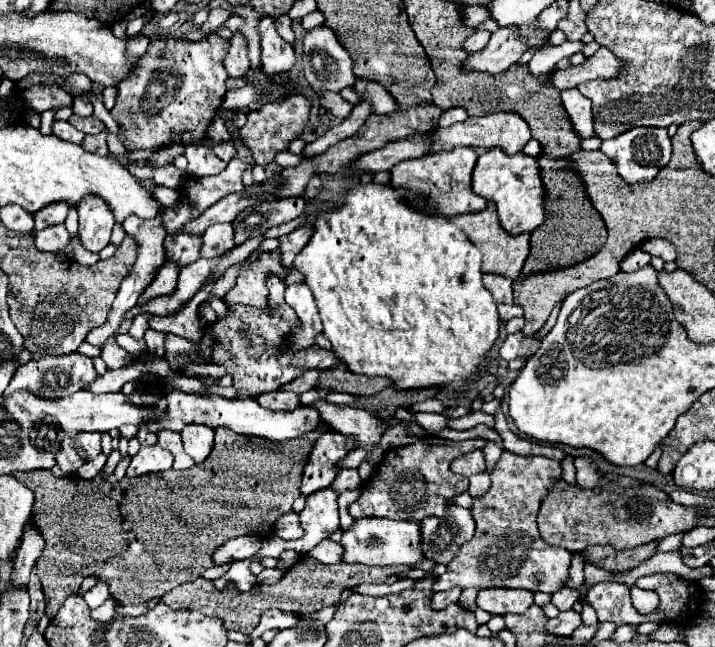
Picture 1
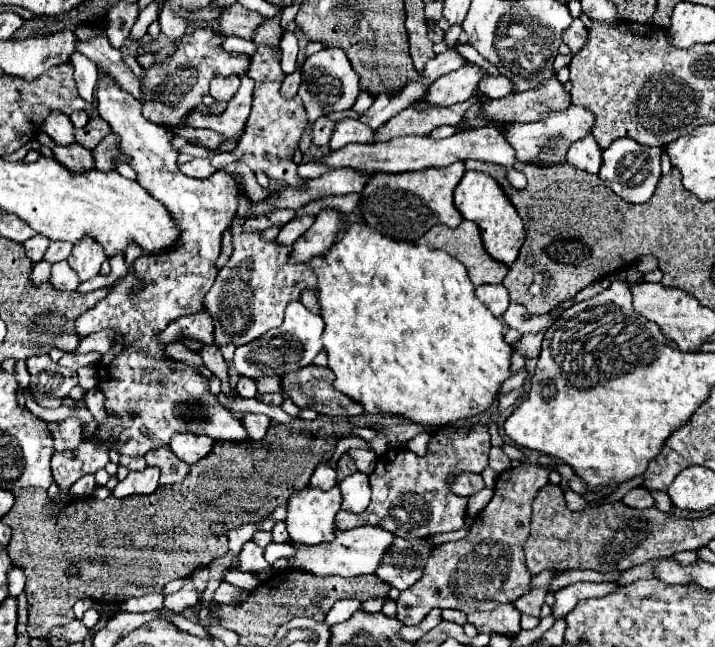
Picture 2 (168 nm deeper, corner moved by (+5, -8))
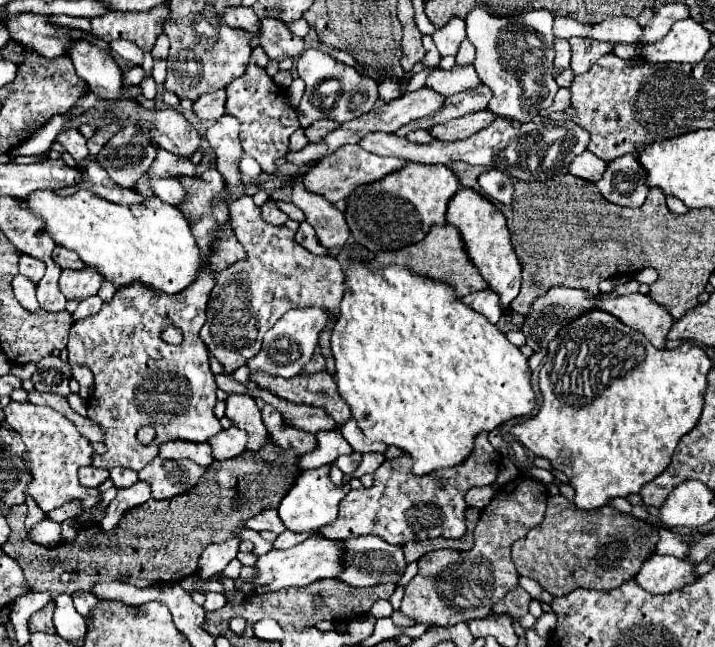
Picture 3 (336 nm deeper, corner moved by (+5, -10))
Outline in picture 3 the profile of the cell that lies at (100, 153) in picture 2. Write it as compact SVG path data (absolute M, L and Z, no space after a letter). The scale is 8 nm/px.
M137 126L121 128L97 154L97 162L109 172L113 182L123 188L135 188L135 182L155 160L157 150Z

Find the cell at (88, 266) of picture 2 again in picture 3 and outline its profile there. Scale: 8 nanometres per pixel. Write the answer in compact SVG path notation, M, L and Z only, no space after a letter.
M85 266L81 270L63 270L59 278L59 288L67 300L85 300L87 296L97 294L101 280L101 274L97 274L91 266Z

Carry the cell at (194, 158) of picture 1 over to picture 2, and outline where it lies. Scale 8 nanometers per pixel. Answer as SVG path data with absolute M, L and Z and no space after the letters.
M193 158L185 164L181 164L179 170L191 178L209 178L215 172L215 168L211 166L211 162L207 158Z

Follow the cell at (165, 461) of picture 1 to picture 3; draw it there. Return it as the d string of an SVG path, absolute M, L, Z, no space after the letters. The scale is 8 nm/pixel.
M139 480L139 482L135 482L133 486L125 488L125 490L119 490L117 496L115 496L115 500L107 506L105 518L99 522L101 528L105 528L107 532L113 532L115 526L117 526L117 522L119 522L119 518L121 518L127 510L131 510L131 508L135 508L135 506L141 506L141 504L147 502L149 498L151 498L149 482L141 482L141 480Z

